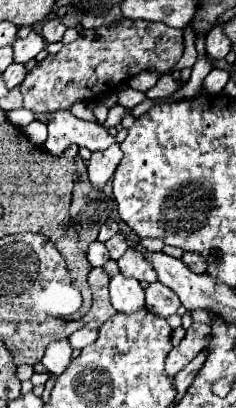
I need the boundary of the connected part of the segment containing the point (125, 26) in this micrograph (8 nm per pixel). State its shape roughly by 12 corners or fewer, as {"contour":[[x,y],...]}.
{"contour":[[82,29],[22,81],[38,121],[138,73],[170,73],[182,29]]}

